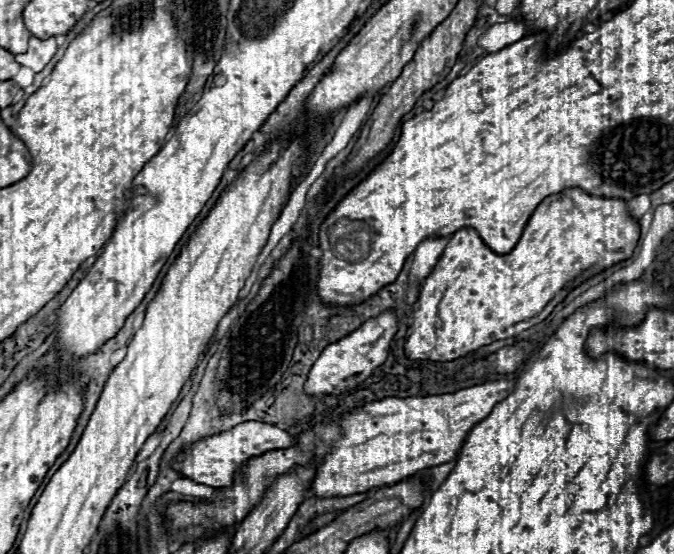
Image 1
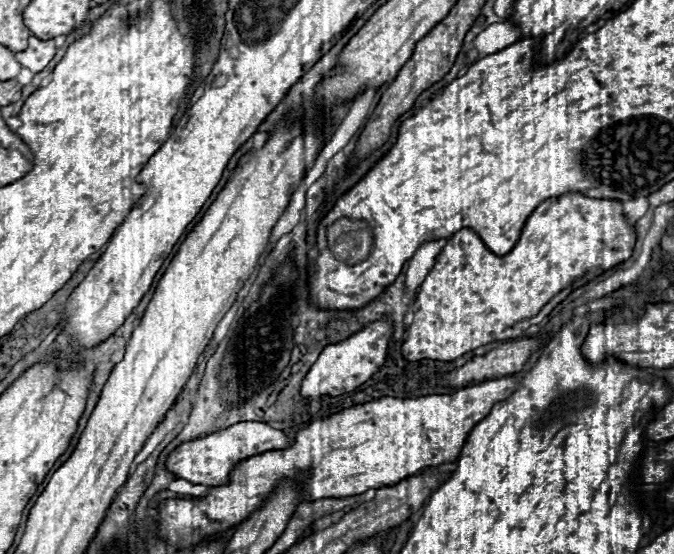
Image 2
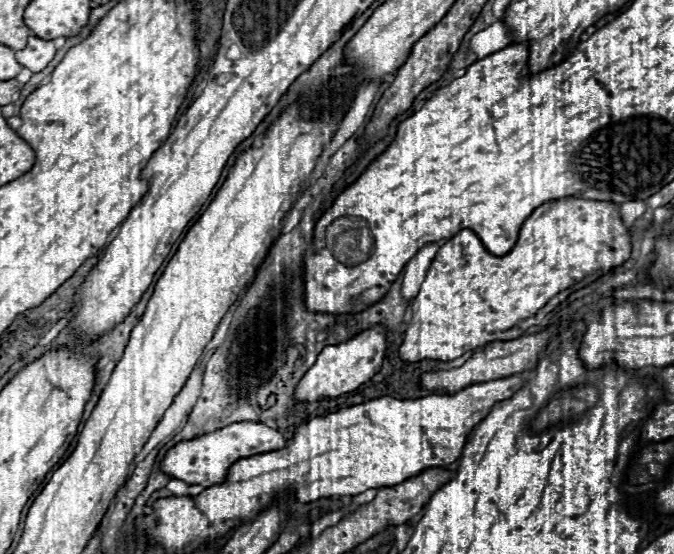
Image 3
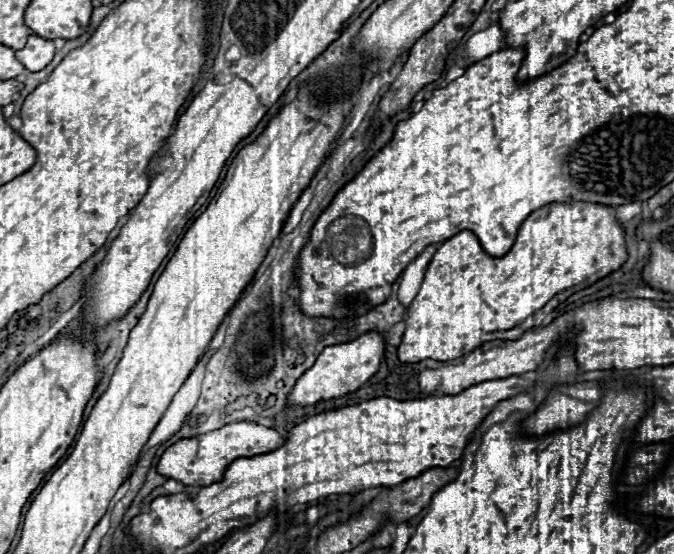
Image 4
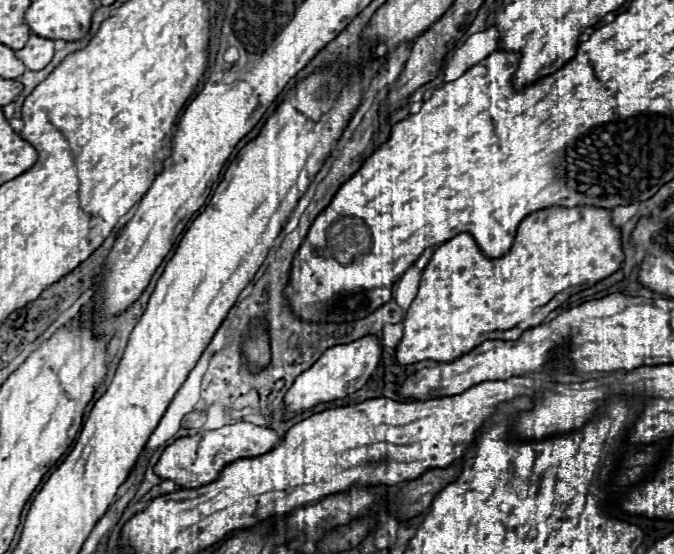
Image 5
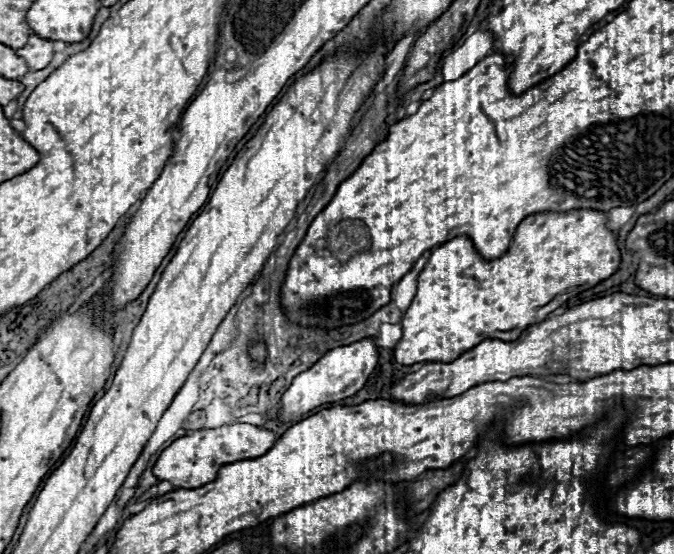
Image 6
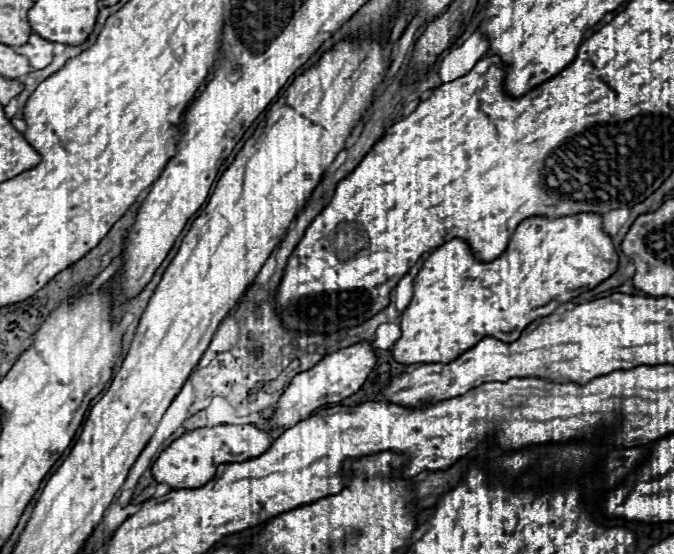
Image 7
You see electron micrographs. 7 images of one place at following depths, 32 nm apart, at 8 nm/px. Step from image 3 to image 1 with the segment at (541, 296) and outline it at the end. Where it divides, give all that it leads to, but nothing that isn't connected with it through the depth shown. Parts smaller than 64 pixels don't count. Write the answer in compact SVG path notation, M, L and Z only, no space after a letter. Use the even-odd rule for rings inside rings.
M566 188L560 194L546 196L528 220L522 240L508 254L492 252L474 228L462 228L452 234L444 254L434 266L432 274L426 278L420 298L414 304L414 322L410 326L412 334L406 340L406 356L410 360L436 360L450 362L466 356L482 346L504 339L504 330L518 322L524 322L554 298L566 282L582 274L582 270L602 262L604 268L628 260L638 244L640 224L628 212L628 202L622 198L592 196L582 188Z

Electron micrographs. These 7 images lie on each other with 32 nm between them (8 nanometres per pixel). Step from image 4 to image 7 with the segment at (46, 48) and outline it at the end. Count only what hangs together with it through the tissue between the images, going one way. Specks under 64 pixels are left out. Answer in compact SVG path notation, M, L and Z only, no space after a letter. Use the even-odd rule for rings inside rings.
M32 34L30 40L28 40L28 44L16 48L16 52L28 58L32 70L42 70L42 68L46 68L46 66L52 62L52 56L54 56L54 54L52 54L52 42L40 38L38 34Z

